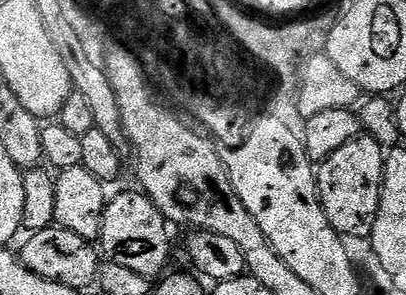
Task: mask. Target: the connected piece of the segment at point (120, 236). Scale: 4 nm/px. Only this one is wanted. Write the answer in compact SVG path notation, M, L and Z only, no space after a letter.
M124 191L105 202L98 247L105 260L126 265L126 269L134 269L134 273L156 277L165 270L163 267L172 251L168 240L170 224L147 195L136 191Z

